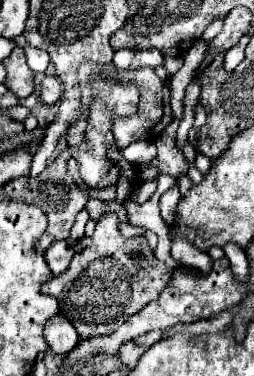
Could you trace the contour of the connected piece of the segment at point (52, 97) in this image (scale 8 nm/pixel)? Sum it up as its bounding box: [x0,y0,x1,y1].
[39,76,63,104]

